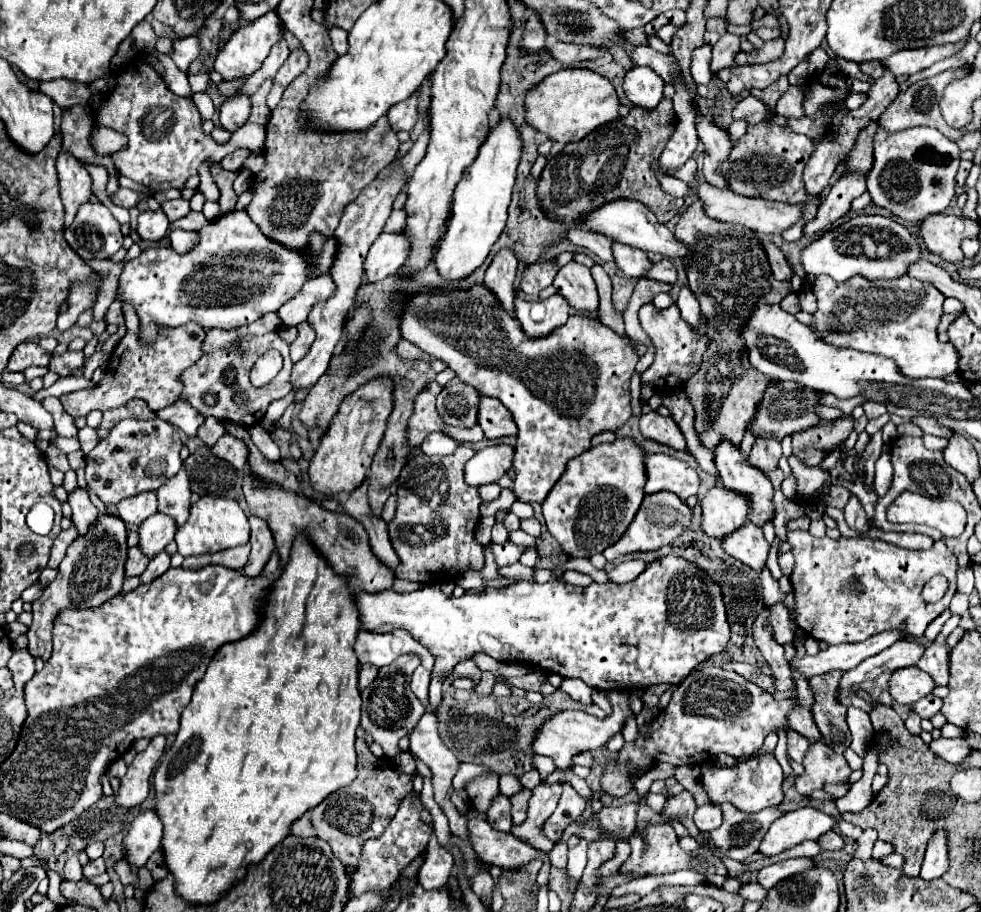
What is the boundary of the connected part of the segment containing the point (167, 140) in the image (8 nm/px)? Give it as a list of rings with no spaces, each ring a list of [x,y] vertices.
[[[137,56],[131,66],[117,74],[115,88],[95,110],[95,128],[101,126],[127,136],[127,146],[111,154],[117,172],[151,188],[151,192],[183,188],[187,178],[197,176],[199,166],[207,160],[221,162],[237,148],[251,148],[253,154],[261,154],[265,146],[265,126],[253,122],[247,122],[233,132],[229,144],[217,144],[203,132],[195,104],[187,98],[175,96],[167,88],[163,76],[147,64],[145,56]]]

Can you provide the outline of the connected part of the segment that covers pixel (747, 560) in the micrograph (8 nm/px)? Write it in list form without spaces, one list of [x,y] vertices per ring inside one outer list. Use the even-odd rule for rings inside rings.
[[[747,522],[739,532],[733,532],[731,536],[723,538],[723,548],[743,564],[751,566],[755,572],[761,572],[765,568],[767,556],[769,556],[769,542],[765,542],[761,528]]]

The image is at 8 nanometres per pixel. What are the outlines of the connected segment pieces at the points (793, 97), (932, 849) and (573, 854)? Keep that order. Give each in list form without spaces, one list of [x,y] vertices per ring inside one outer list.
[[[789,86],[789,90],[779,98],[775,112],[785,118],[801,118],[803,108],[801,108],[801,88],[799,86]]]
[[[937,832],[927,846],[925,860],[921,866],[921,878],[923,880],[935,880],[941,878],[949,868],[949,856],[947,856],[947,842],[945,832]]]
[[[581,838],[581,840],[579,840],[579,844],[577,844],[575,848],[571,848],[571,850],[569,850],[569,864],[567,864],[567,874],[569,874],[567,882],[569,882],[569,884],[573,884],[575,880],[579,880],[579,878],[581,878],[581,874],[583,874],[587,846],[589,846],[589,842],[587,842],[585,838]]]

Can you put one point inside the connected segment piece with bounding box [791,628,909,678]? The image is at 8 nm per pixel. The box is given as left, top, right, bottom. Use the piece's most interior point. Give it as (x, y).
(842, 657)

